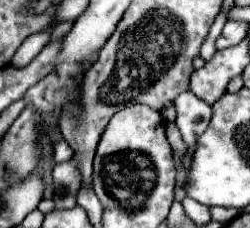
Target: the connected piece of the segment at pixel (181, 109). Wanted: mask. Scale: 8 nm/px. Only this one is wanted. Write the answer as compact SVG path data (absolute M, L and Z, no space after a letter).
M189 90L181 92L175 98L175 108L177 108L175 124L181 130L183 142L187 146L187 154L183 158L183 166L185 166L185 174L187 174L191 168L191 156L195 152L195 140L199 140L199 136L207 130L213 108Z

